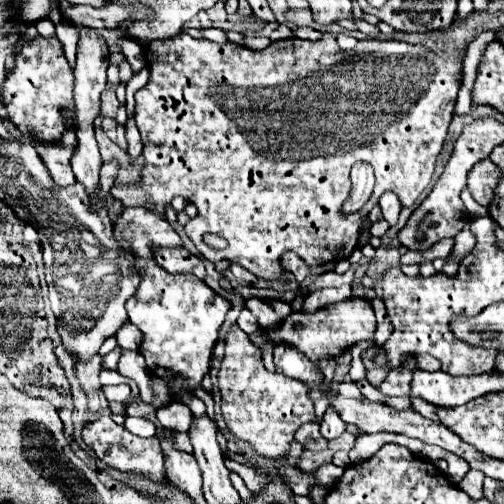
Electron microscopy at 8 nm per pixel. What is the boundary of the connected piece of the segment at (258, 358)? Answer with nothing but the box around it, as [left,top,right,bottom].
[218,325,316,459]

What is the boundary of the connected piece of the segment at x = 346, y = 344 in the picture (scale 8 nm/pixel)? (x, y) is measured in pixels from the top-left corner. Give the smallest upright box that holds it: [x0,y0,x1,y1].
[264,297,376,367]

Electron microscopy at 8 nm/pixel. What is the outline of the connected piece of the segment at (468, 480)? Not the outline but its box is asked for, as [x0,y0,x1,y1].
[458,469,485,500]

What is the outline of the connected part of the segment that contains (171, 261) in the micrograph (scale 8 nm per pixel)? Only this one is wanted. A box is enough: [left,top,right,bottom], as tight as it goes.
[154,249,206,279]

